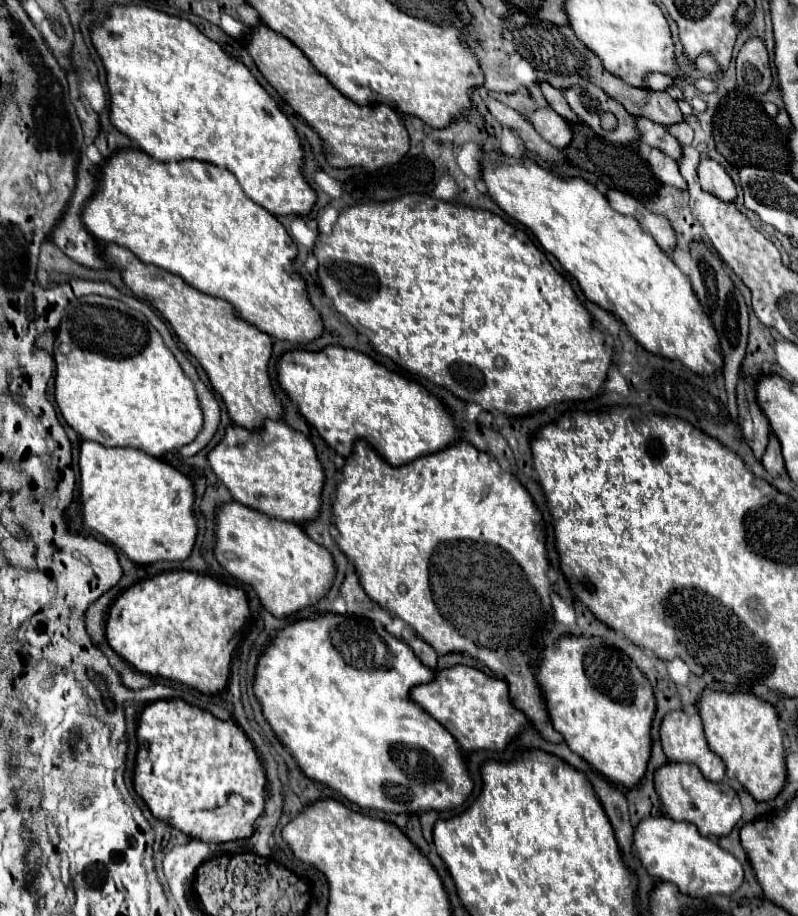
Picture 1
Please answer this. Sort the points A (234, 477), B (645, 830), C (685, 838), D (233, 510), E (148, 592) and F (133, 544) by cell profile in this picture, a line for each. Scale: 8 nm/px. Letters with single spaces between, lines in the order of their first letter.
A
B C
D
E
F

